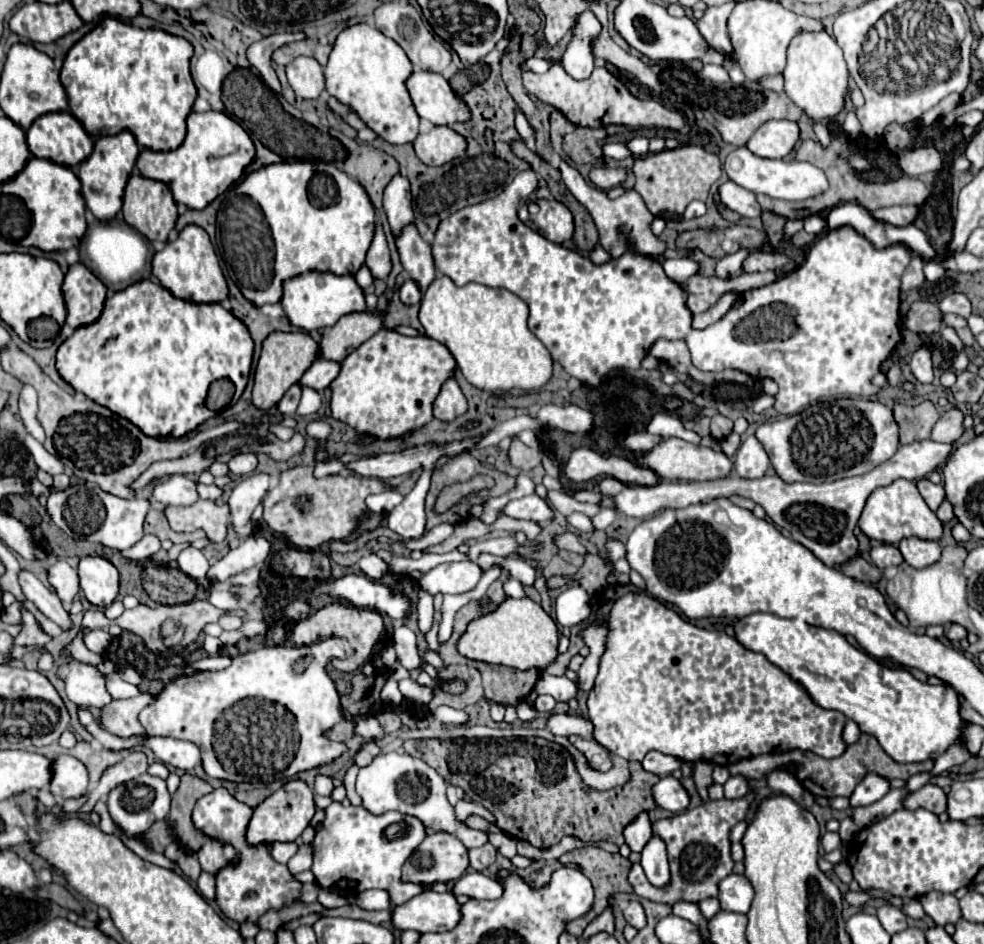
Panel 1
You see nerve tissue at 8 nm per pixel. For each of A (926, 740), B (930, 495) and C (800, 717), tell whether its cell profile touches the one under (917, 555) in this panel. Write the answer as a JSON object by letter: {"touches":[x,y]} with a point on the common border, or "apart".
{"A":"apart","B":"apart","C":"apart"}

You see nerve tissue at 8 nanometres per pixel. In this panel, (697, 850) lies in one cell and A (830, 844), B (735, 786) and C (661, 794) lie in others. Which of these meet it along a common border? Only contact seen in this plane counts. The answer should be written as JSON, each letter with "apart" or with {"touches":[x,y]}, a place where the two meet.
{"A":"apart","B":{"touches":[737,798]},"C":{"touches":[681,811]}}

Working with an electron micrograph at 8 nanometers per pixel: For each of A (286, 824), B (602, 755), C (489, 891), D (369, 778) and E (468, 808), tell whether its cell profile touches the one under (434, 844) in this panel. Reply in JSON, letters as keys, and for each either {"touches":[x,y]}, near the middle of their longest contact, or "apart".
{"A":"apart","B":"apart","C":{"touches":[462,876]},"D":{"touches":[452,835]},"E":"apart"}

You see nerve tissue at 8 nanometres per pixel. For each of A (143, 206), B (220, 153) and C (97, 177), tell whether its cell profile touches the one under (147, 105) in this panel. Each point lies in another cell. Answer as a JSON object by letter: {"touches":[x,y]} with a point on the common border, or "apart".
{"A":"apart","B":{"touches":[175,147]},"C":{"touches":[119,133]}}

